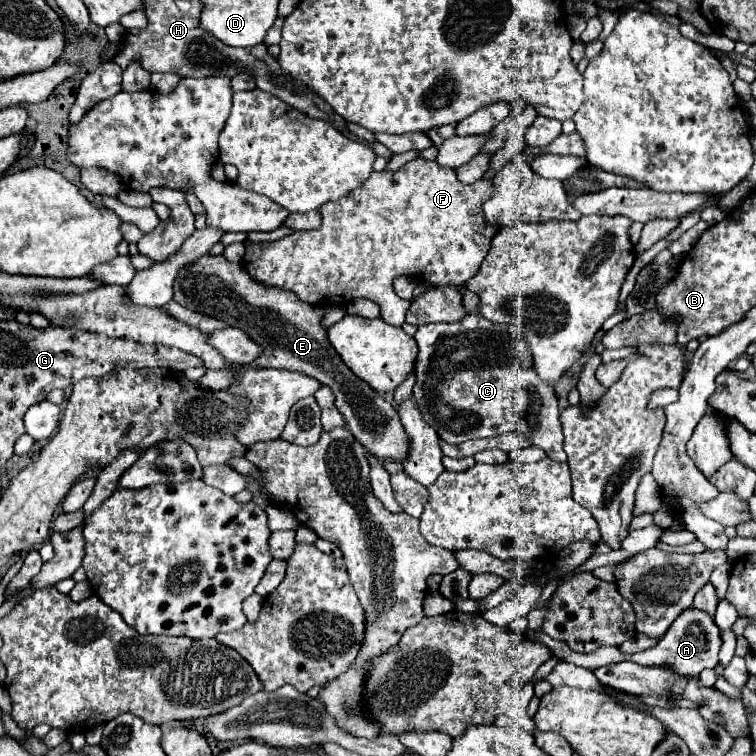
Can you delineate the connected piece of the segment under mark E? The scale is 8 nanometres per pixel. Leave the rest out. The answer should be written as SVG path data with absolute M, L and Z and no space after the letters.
M203 255L191 267L185 267L175 279L175 301L203 315L221 319L229 327L239 327L257 345L261 345L263 353L253 363L241 367L277 367L301 371L315 377L323 385L329 385L335 393L335 405L345 415L349 431L371 455L381 461L391 459L399 463L409 457L411 439L395 407L379 397L379 393L373 391L365 381L353 375L353 371L345 367L341 357L327 343L325 329L321 327L323 307L313 307L299 301L295 295L253 283L243 265L229 263L223 255Z

